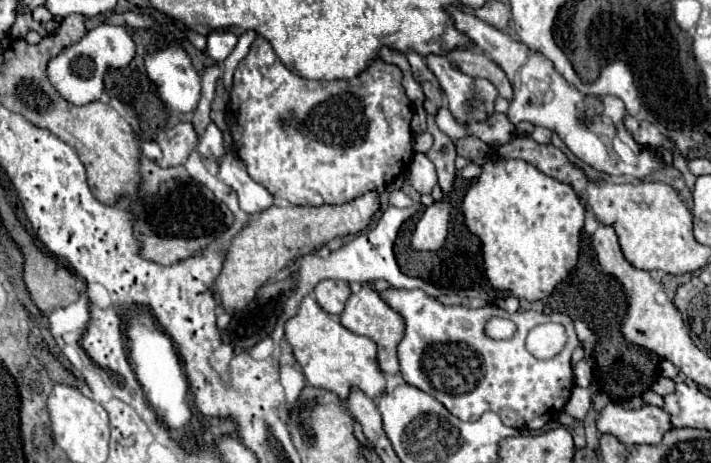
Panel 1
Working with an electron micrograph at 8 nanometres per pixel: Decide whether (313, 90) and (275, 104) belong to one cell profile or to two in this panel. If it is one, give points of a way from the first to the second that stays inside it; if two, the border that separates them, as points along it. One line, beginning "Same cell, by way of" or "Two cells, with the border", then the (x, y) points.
Same cell, by way of (294, 86)

